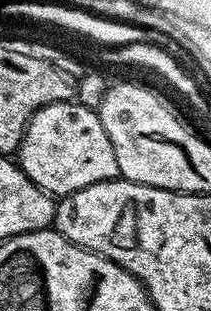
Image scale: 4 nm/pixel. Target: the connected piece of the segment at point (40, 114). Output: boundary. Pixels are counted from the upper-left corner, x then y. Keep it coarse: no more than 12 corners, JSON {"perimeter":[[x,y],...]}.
{"perimeter":[[39,109],[17,162],[53,197],[120,176],[98,112]]}

